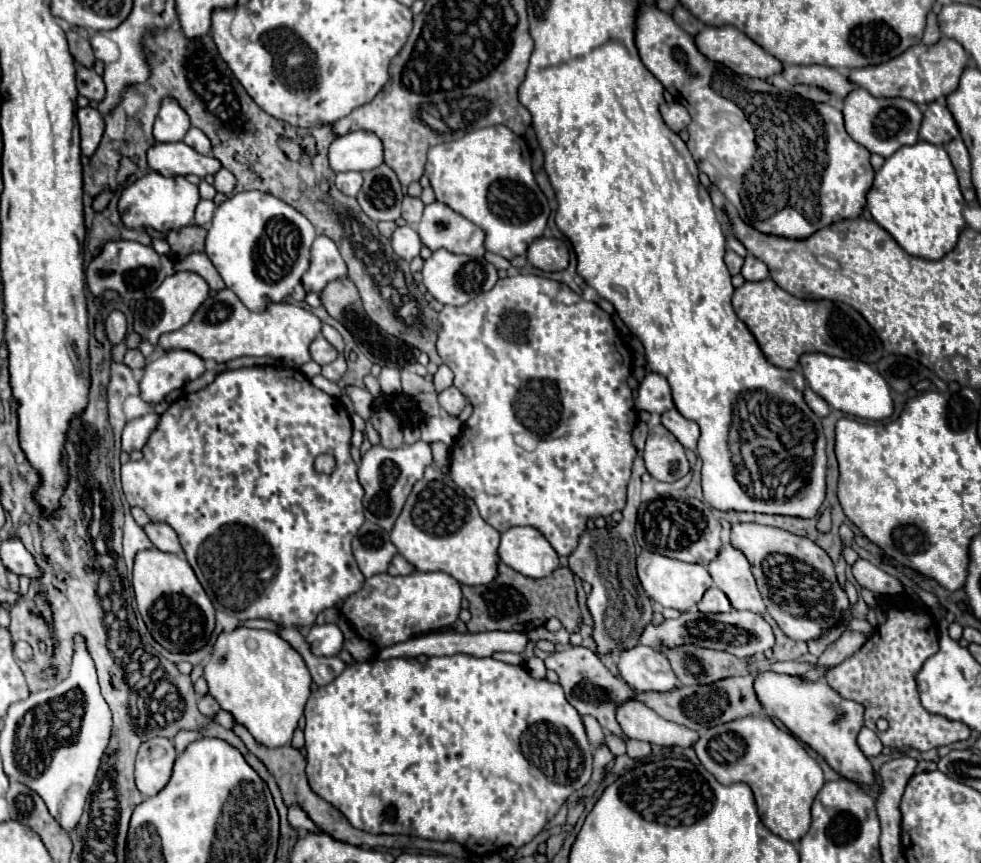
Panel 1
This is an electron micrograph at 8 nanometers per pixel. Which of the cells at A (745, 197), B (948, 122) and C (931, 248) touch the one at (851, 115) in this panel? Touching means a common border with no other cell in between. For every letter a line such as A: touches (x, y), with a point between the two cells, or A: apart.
A: touches (849, 134)
B: touches (921, 123)
C: touches (901, 147)

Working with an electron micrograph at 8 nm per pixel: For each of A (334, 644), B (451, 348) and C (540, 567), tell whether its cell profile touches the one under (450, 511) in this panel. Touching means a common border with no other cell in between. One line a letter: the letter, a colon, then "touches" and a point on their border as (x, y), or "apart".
A: apart
B: touches (474, 502)
C: touches (498, 547)

